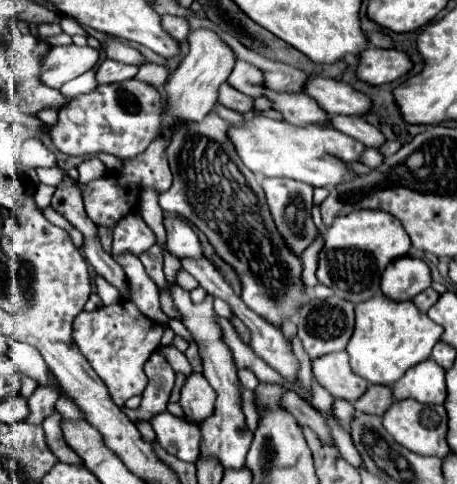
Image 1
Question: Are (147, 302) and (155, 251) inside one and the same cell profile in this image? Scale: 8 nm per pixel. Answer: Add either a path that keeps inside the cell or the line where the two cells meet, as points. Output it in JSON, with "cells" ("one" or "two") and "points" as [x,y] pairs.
{"cells":"two","points":[[139,257],[148,276],[156,282],[157,287],[162,291]]}

